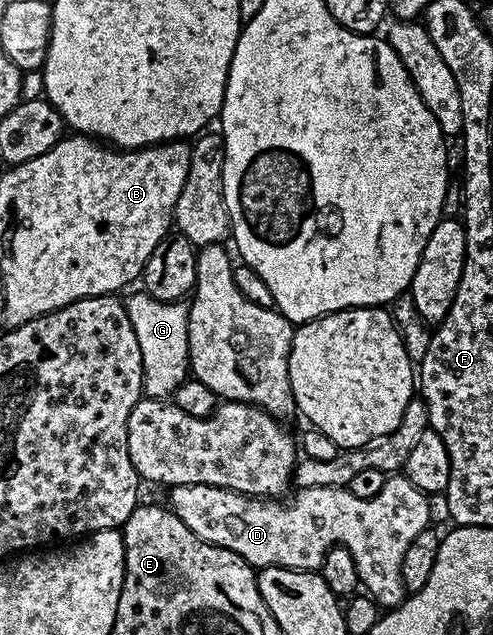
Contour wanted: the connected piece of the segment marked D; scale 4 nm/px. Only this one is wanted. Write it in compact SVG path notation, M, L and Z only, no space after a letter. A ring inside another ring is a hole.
M403 475L386 476L383 483L383 491L379 491L379 495L375 495L371 499L359 499L359 495L351 495L351 491L347 487L340 489L332 489L332 487L311 487L310 489L297 489L292 494L293 501L285 501L289 499L266 499L264 497L249 497L245 493L236 493L230 489L223 487L215 487L214 485L174 485L168 490L169 501L173 513L179 518L192 533L199 535L201 541L206 541L212 545L223 547L227 551L231 551L235 555L243 558L248 565L256 567L258 570L266 569L268 565L278 565L284 569L303 569L306 571L320 570L323 559L327 555L329 549L333 549L336 545L342 545L347 551L351 551L351 559L355 559L355 567L358 569L358 579L363 586L364 592L377 602L382 610L388 611L396 609L402 601L405 600L407 594L403 587L403 554L407 552L407 547L411 547L411 539L415 539L415 535L419 535L419 531L430 528L429 521L429 501L430 498L423 492L419 491L419 487L412 485L410 481Z

